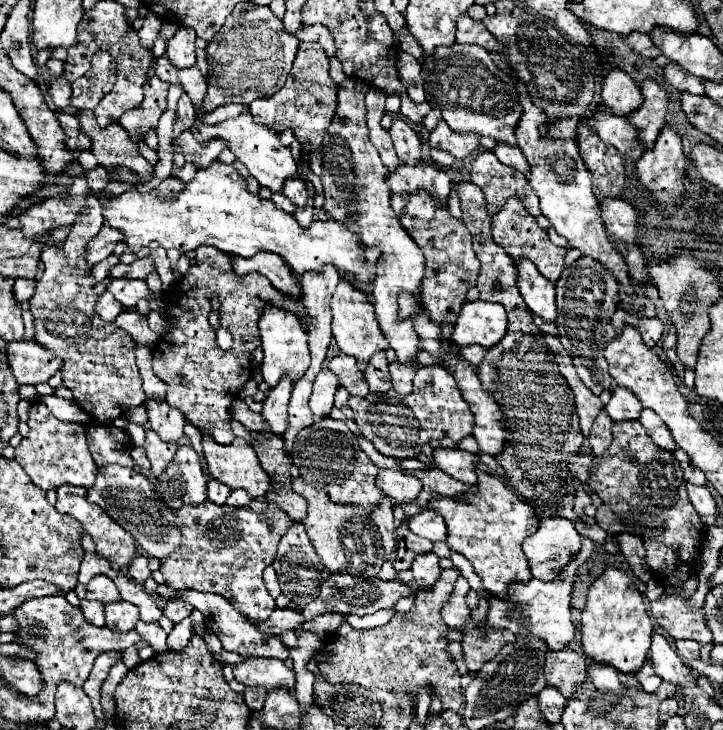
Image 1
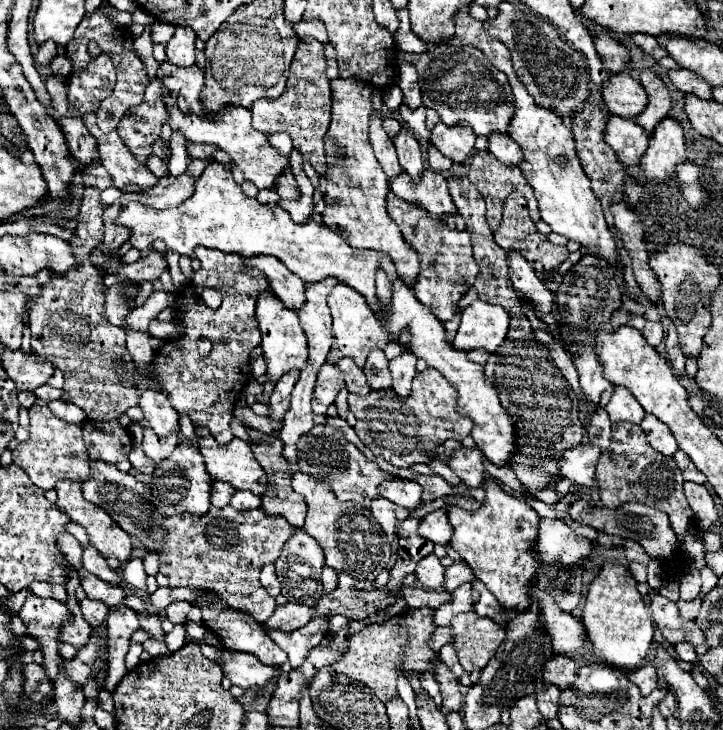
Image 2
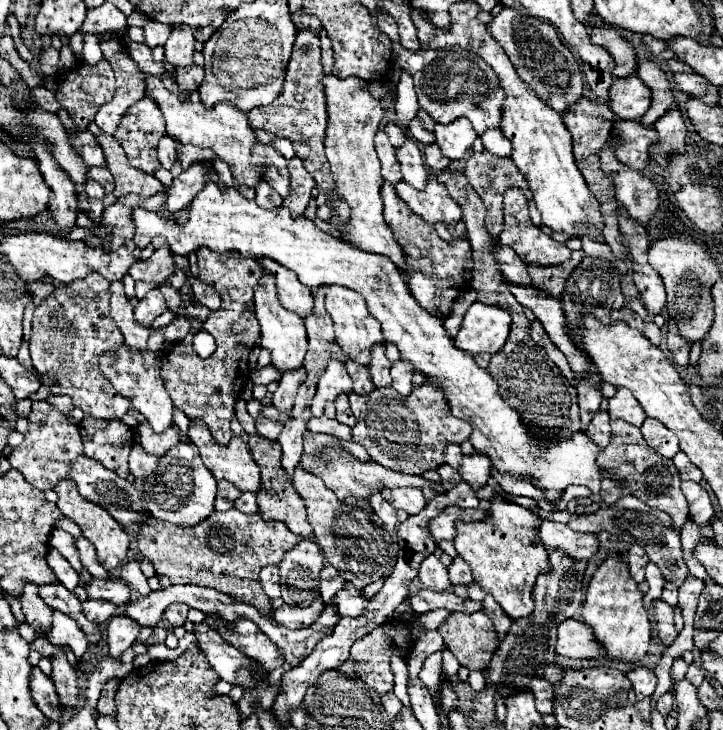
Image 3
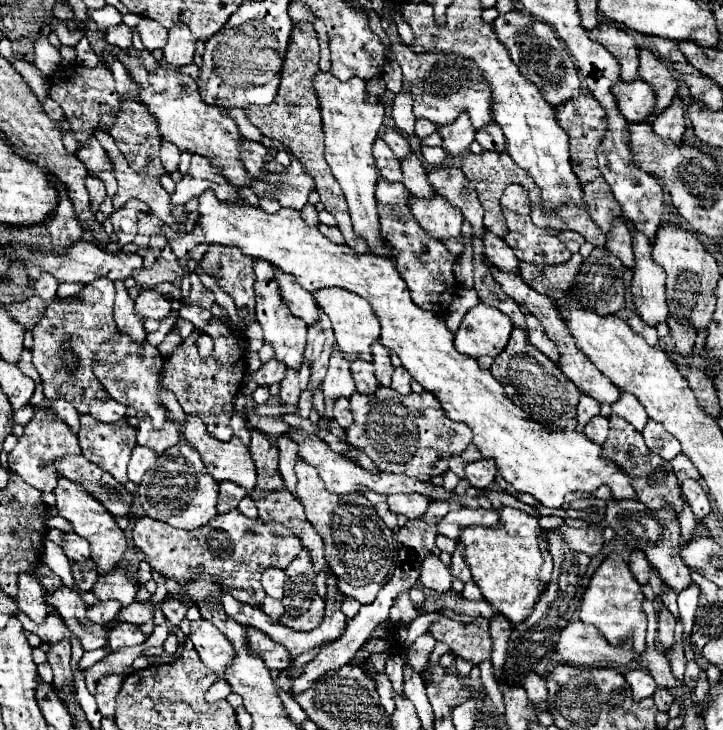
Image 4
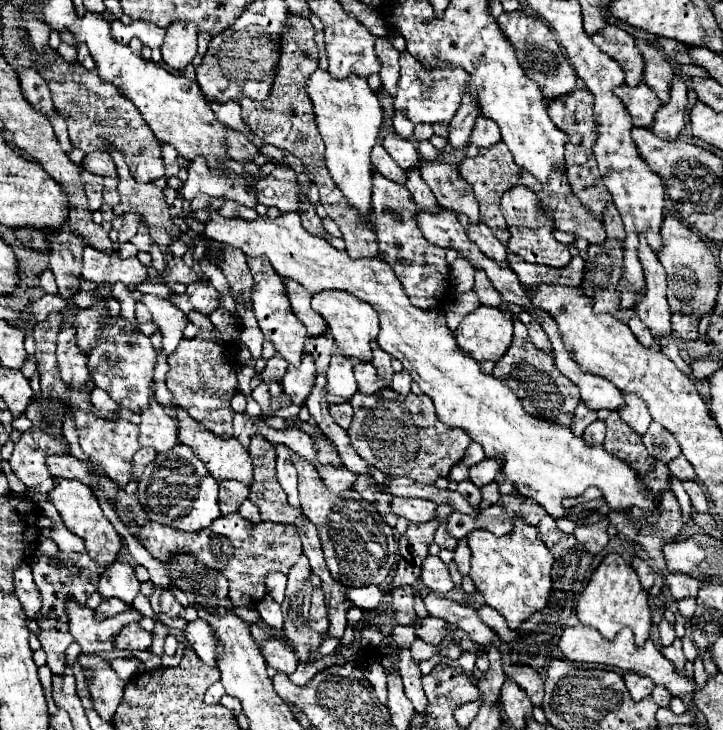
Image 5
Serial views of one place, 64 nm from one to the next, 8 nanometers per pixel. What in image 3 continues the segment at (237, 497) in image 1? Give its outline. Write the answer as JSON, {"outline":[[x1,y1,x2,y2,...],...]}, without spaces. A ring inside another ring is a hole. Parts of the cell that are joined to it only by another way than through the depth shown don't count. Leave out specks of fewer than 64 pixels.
{"outline":[[242,492,240,498,236,500,234,508,238,508,240,512,246,512,246,514,258,512,258,508,256,508,256,494,254,492]]}

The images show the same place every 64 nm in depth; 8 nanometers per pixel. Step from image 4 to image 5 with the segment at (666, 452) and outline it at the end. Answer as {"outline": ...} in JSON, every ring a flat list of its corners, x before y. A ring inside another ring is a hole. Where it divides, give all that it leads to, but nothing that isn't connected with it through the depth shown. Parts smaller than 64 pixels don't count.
{"outline":[[652,422,648,432,642,436,642,442,646,450,660,462,670,462,680,454,680,446,676,444,676,438,660,424]]}

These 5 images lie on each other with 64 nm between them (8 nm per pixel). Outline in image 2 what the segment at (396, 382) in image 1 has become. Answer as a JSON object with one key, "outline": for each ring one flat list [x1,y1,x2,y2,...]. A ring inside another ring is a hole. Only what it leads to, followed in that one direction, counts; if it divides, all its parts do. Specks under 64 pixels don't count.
{"outline":[[400,354,398,358,390,360,390,372,392,372,392,388,398,396,410,394,410,384,416,374,416,356]]}

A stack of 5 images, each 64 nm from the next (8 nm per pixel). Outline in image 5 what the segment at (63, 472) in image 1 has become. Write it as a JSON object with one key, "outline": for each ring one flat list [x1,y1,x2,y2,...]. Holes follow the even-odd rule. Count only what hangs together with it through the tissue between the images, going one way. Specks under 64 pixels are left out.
{"outline":[[38,426,22,432,20,440,14,444,10,458,12,472,32,490,50,492,54,478,48,472,46,458,50,454,68,454,70,444,64,434,52,434]]}

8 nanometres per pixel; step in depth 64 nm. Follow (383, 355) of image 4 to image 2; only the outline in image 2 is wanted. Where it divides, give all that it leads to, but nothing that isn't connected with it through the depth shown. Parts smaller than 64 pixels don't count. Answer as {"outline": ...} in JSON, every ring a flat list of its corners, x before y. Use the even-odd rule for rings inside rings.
{"outline":[[382,350,370,352,366,366,364,366,364,374,366,374,366,380,372,390,388,390,390,388,392,376,388,370,388,360]]}

